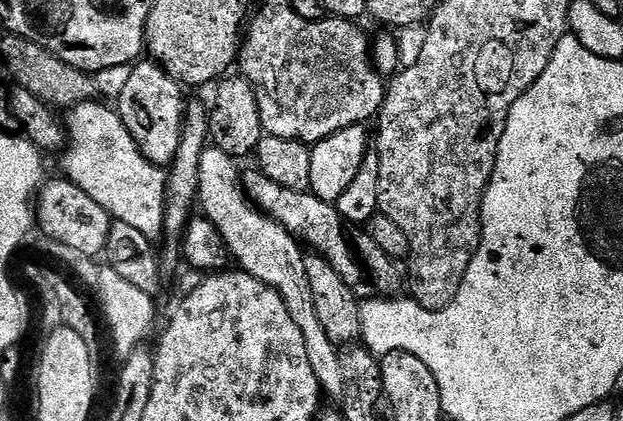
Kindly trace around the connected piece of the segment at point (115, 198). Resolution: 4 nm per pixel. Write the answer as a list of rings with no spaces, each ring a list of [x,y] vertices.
[[[99,99],[87,100],[67,109],[66,127],[68,143],[62,149],[64,157],[60,160],[60,168],[65,177],[73,180],[102,210],[106,210],[113,221],[121,220],[126,226],[134,226],[134,230],[142,230],[146,238],[156,242],[164,236],[164,204],[168,201],[168,177],[165,169],[159,164],[151,164],[138,150],[131,134],[126,130],[119,111],[115,107],[107,108]]]

